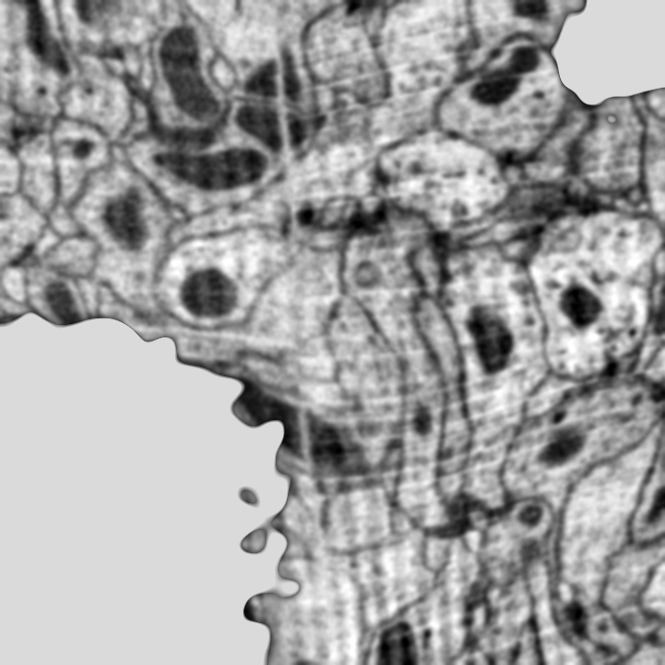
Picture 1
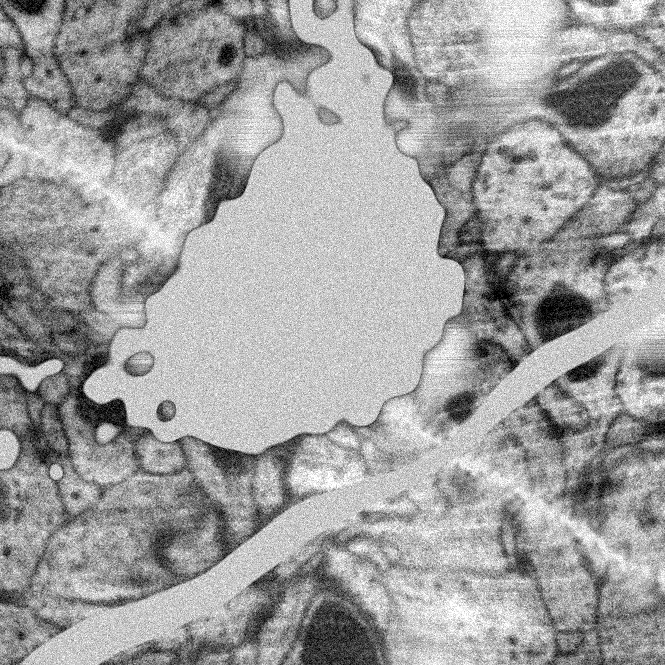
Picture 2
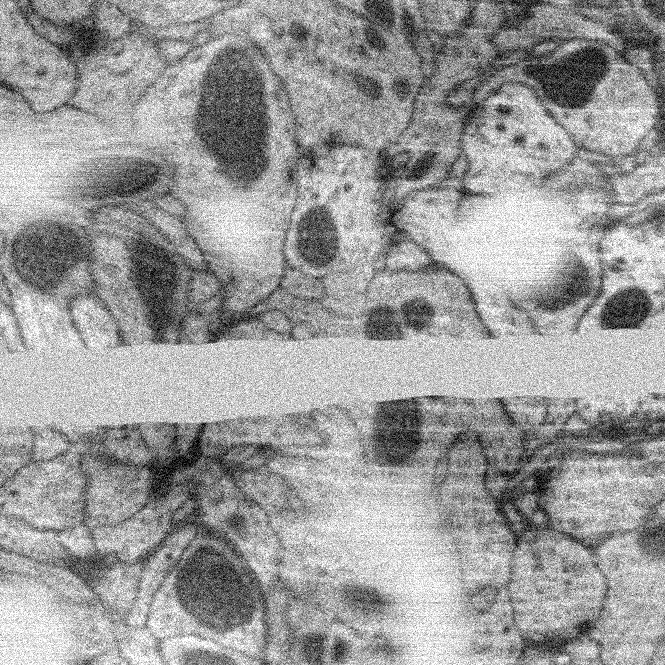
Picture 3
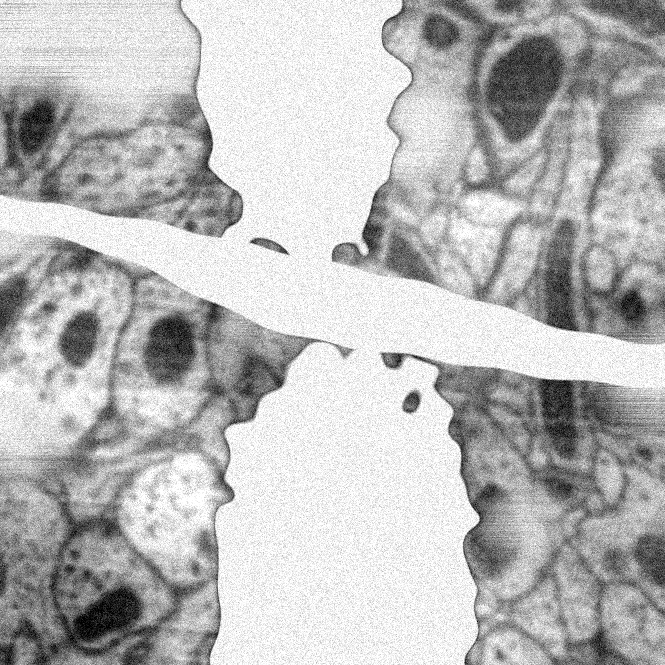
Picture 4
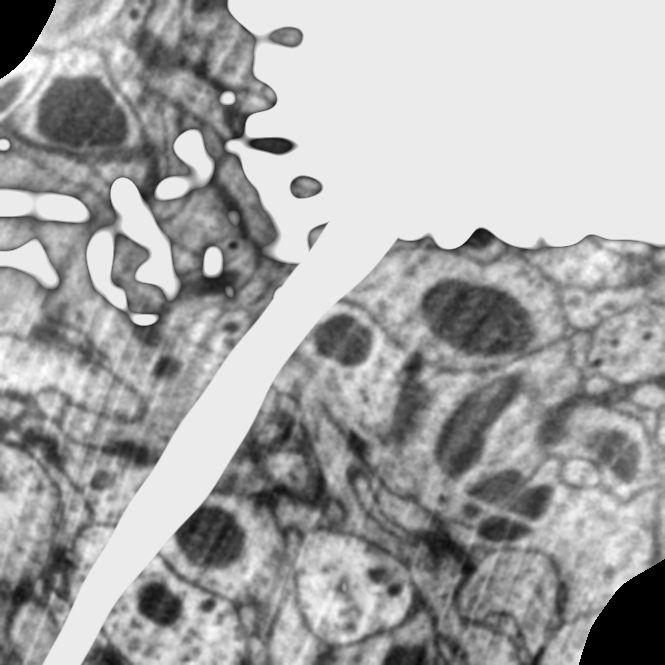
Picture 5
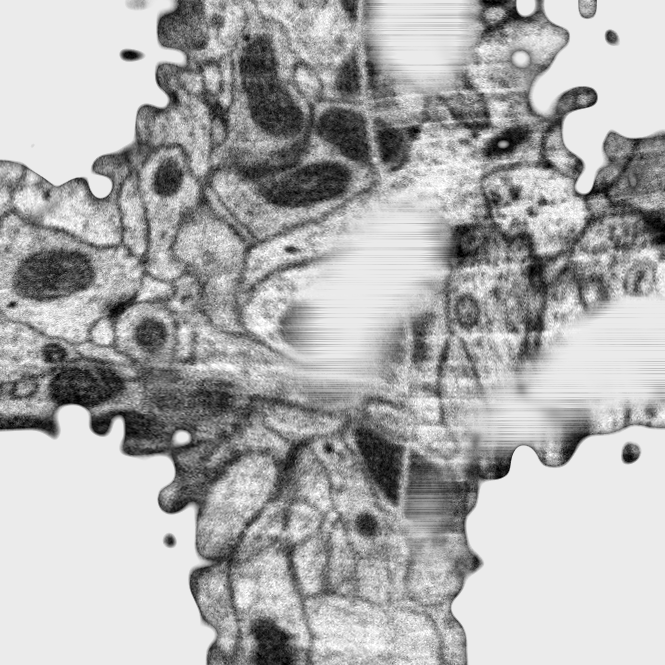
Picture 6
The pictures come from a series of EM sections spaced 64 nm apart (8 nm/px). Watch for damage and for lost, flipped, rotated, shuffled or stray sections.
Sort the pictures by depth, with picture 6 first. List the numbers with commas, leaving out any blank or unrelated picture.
6, 1, 4, 5, 2, 3

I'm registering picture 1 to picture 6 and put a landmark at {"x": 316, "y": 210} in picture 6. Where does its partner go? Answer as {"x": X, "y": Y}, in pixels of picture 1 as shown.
{"x": 233, "y": 194}

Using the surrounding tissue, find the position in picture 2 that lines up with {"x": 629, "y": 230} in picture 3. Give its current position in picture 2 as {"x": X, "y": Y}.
{"x": 635, "y": 258}

